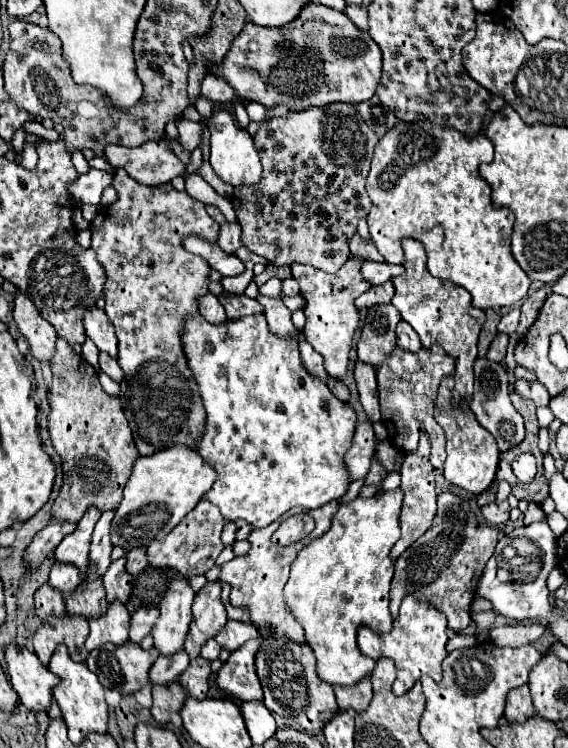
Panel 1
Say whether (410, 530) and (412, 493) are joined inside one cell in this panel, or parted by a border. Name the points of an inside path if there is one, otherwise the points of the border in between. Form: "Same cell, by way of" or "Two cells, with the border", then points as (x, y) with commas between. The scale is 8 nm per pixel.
Same cell, by way of (411, 528)

